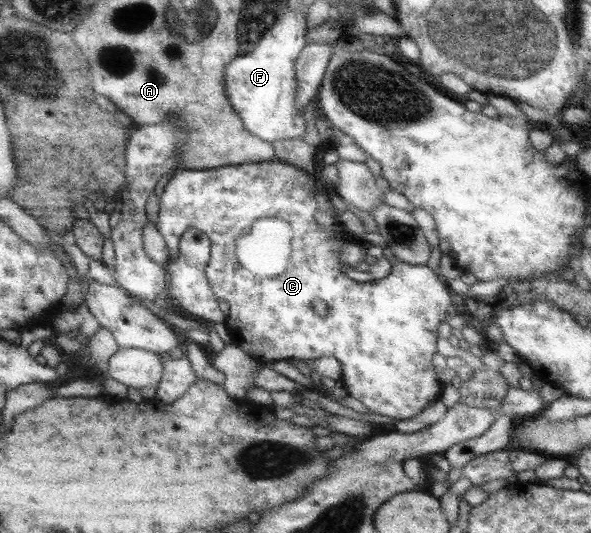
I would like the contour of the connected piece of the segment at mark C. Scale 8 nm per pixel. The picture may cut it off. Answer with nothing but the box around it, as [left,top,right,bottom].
[156,160,452,420]

